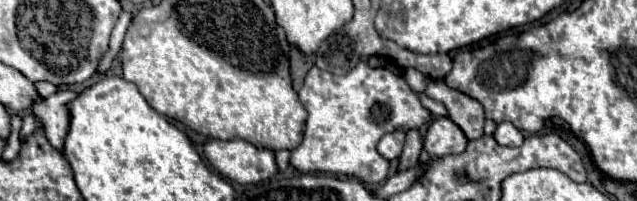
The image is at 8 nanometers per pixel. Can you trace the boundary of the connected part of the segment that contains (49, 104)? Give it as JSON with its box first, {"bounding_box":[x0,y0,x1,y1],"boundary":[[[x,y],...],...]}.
{"bounding_box":[32,91,76,151],"boundary":[[[58,91],[52,97],[44,99],[44,101],[34,101],[32,105],[32,113],[40,119],[40,123],[46,129],[46,137],[48,141],[58,147],[62,151],[62,143],[64,143],[64,135],[68,131],[68,101],[72,101],[76,97],[74,91]]]}

